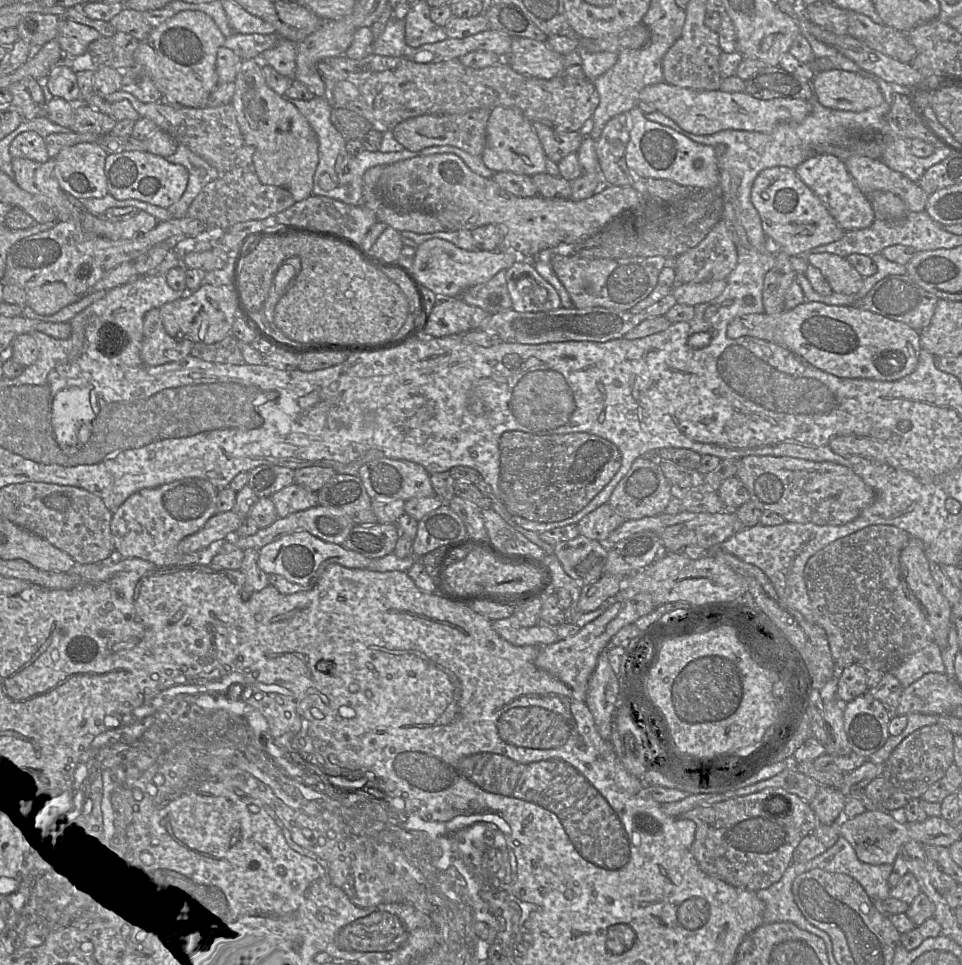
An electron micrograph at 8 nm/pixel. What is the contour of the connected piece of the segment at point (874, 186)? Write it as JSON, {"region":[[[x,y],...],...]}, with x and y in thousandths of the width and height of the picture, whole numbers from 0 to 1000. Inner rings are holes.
{"region":[[[887,161],[877,168],[883,180],[899,202],[910,197],[920,197],[935,203],[941,209],[944,220],[962,218],[966,201],[954,190],[926,175],[914,165]]]}

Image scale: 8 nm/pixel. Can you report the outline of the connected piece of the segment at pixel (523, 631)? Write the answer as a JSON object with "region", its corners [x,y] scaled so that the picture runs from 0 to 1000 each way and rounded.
{"region":[[[524,640],[512,644],[511,651],[535,669],[569,669],[581,663],[577,651],[564,646],[554,650],[534,650],[529,640]]]}

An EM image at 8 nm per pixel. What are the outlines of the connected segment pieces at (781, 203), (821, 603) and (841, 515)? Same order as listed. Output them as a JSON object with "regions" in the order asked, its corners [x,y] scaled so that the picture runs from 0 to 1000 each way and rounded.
{"regions":[[[[802,173],[791,177],[783,190],[781,208],[791,225],[794,241],[808,259],[807,273],[794,289],[794,324],[810,325],[818,322],[817,303],[832,284],[823,278],[821,267],[841,264],[850,255],[871,250],[878,239],[823,174]]],[[[919,543],[905,544],[867,561],[843,577],[838,584],[837,601],[845,630],[845,646],[858,653],[867,687],[873,695],[884,689],[893,689],[901,695],[914,694],[922,697],[932,692],[944,680],[971,665],[968,648],[957,630],[942,618],[937,604],[936,574],[946,559],[947,555],[933,546]]],[[[775,473],[765,478],[765,493],[791,530],[804,530],[817,541],[877,544],[910,517],[909,509],[883,484],[818,473]]]]}

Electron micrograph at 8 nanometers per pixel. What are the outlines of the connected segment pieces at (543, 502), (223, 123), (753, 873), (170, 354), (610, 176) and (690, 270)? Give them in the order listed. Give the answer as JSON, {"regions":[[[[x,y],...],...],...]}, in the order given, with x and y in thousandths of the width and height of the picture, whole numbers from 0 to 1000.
{"regions":[[[[531,446],[521,451],[519,464],[522,519],[532,534],[561,542],[588,539],[604,530],[636,497],[647,479],[646,468],[637,458],[609,448],[559,452]]],[[[126,92],[108,102],[114,107],[134,105],[147,121],[158,124],[164,134],[177,139],[185,149],[192,150],[226,176],[226,184],[209,197],[194,220],[195,224],[212,231],[214,238],[228,235],[235,239],[248,230],[271,228],[291,221],[307,210],[299,197],[275,192],[268,184],[263,169],[262,153],[253,143],[240,107],[226,111],[181,112],[168,105],[150,107]]],[[[800,816],[707,845],[725,854],[718,883],[735,907],[788,924],[809,914],[824,892],[832,872],[850,855],[841,832],[814,817]]],[[[166,319],[154,322],[149,335],[147,371],[156,379],[186,374],[198,368],[202,354],[177,348],[168,336]]],[[[654,116],[635,122],[620,145],[619,156],[627,187],[632,193],[662,193],[663,185],[653,175],[650,155],[655,145],[657,123]]],[[[749,227],[722,256],[700,269],[703,294],[755,290],[767,273],[767,262]]]]}

